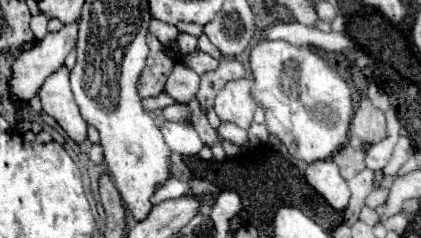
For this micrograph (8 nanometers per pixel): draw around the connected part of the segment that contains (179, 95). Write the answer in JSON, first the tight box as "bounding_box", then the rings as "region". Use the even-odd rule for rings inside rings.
{"bounding_box":[166,62,200,104],"region":[[[182,62],[174,66],[172,74],[166,80],[166,94],[170,94],[176,102],[188,104],[196,96],[198,88],[200,88],[200,76]]]}

